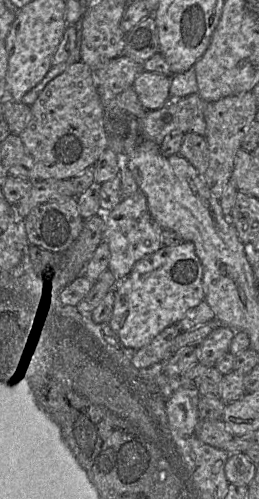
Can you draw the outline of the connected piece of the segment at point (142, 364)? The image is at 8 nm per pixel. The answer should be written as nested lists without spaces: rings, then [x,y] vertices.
[[[171,325],[158,334],[148,345],[137,350],[133,365],[138,369],[150,368],[158,363],[165,363],[171,355],[174,340],[181,333],[177,325]]]

